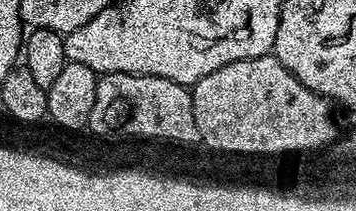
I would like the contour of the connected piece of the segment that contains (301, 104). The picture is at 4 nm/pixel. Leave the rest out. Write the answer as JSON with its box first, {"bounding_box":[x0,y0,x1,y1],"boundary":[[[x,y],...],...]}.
{"bounding_box":[192,55,332,157],"boundary":[[[260,55],[254,59],[240,59],[231,65],[223,65],[223,69],[215,69],[215,73],[207,73],[198,83],[192,84],[193,104],[195,105],[195,125],[197,126],[197,139],[205,142],[213,151],[229,151],[229,155],[235,157],[240,150],[280,150],[284,147],[310,147],[316,143],[329,143],[328,137],[332,130],[325,106],[316,96],[308,93],[307,87],[288,71],[288,69],[278,61],[276,55]]]}

